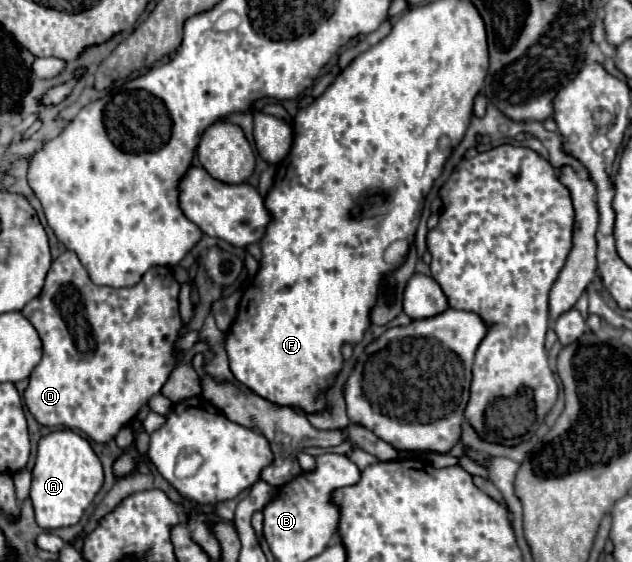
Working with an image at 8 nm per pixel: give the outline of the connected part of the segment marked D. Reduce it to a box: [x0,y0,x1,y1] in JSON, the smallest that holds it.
[22,249,182,443]

